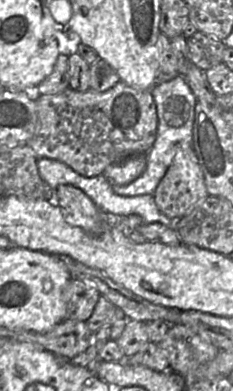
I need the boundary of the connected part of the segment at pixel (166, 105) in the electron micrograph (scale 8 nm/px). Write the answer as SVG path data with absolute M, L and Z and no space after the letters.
M183 76L160 82L151 89L156 104L158 128L156 140L145 154L147 166L140 177L127 185L112 185L114 193L120 196L153 195L159 182L166 174L181 145L192 145L196 97Z

